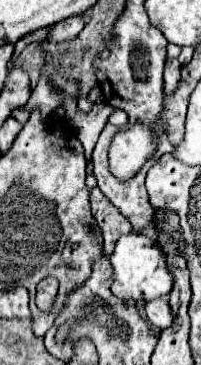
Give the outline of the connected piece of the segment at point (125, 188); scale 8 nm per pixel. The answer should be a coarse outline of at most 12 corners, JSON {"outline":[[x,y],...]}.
{"outline":[[107,124],[93,150],[93,172],[101,192],[139,232],[153,220],[145,190],[145,162],[129,182],[109,172],[113,136]]}

